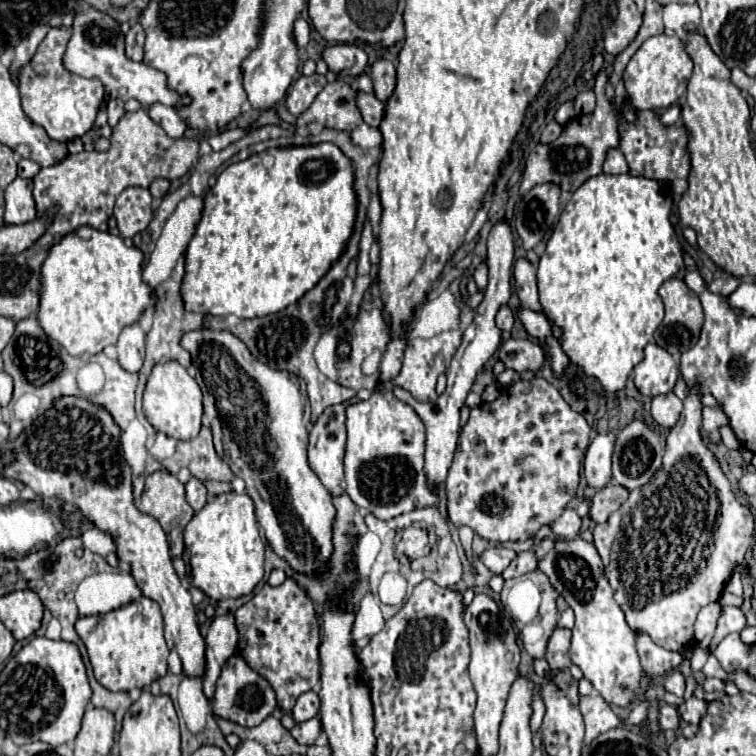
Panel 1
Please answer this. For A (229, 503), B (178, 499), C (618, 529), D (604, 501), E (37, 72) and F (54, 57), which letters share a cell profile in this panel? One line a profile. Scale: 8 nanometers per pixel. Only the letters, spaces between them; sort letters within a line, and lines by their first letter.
A
B
C
D
E F

